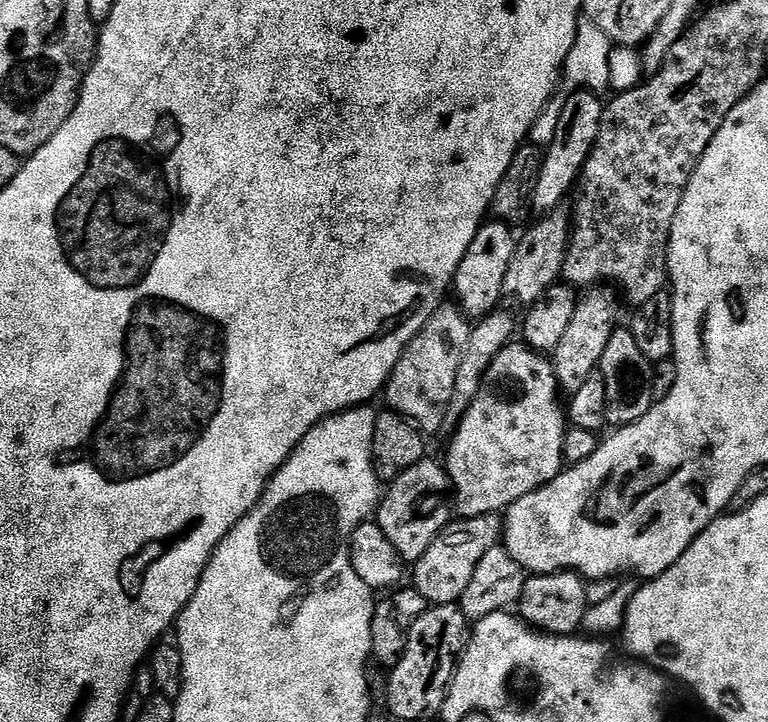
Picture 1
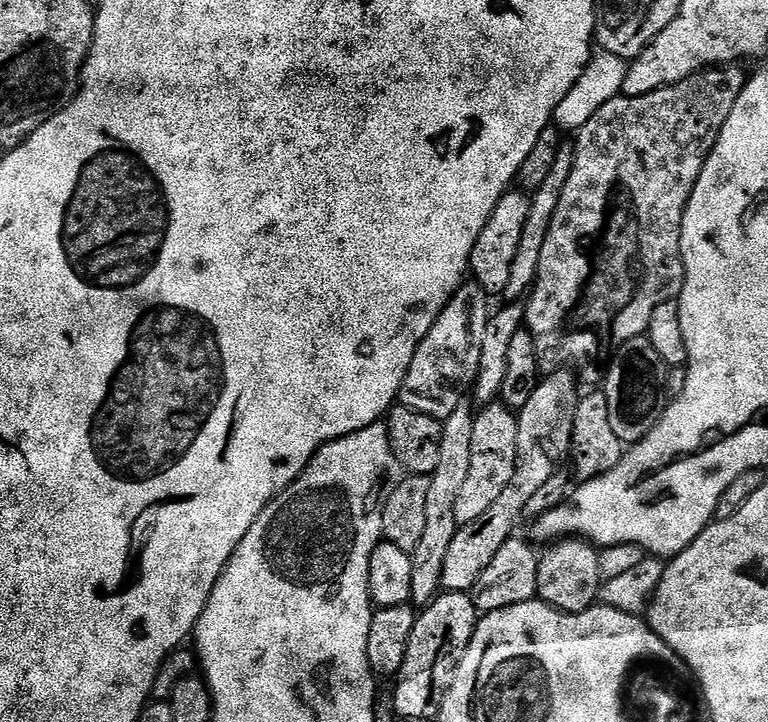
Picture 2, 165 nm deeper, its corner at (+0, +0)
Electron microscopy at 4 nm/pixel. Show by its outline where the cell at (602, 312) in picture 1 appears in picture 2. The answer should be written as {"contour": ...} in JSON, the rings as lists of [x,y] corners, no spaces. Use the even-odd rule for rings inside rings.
{"contour":[[[571,370],[549,371],[537,384],[534,394],[530,394],[530,402],[526,402],[526,406],[518,409],[516,473],[514,478],[510,478],[510,486],[506,486],[506,490],[502,490],[498,502],[494,502],[494,506],[490,506],[490,510],[486,510],[486,514],[482,514],[482,518],[457,527],[454,542],[450,542],[450,551],[446,554],[445,564],[442,565],[442,585],[447,591],[471,593],[478,578],[482,578],[483,572],[486,571],[486,566],[490,566],[494,554],[498,554],[498,550],[502,550],[502,546],[506,546],[506,542],[513,539],[515,532],[512,531],[515,530],[516,523],[524,516],[526,502],[530,502],[530,497],[537,493],[555,472],[561,471],[563,464],[560,463],[564,459],[566,461],[569,459],[572,450],[572,435],[574,434],[574,414],[582,395],[581,389],[576,389],[576,384],[578,385],[578,377]]]}

